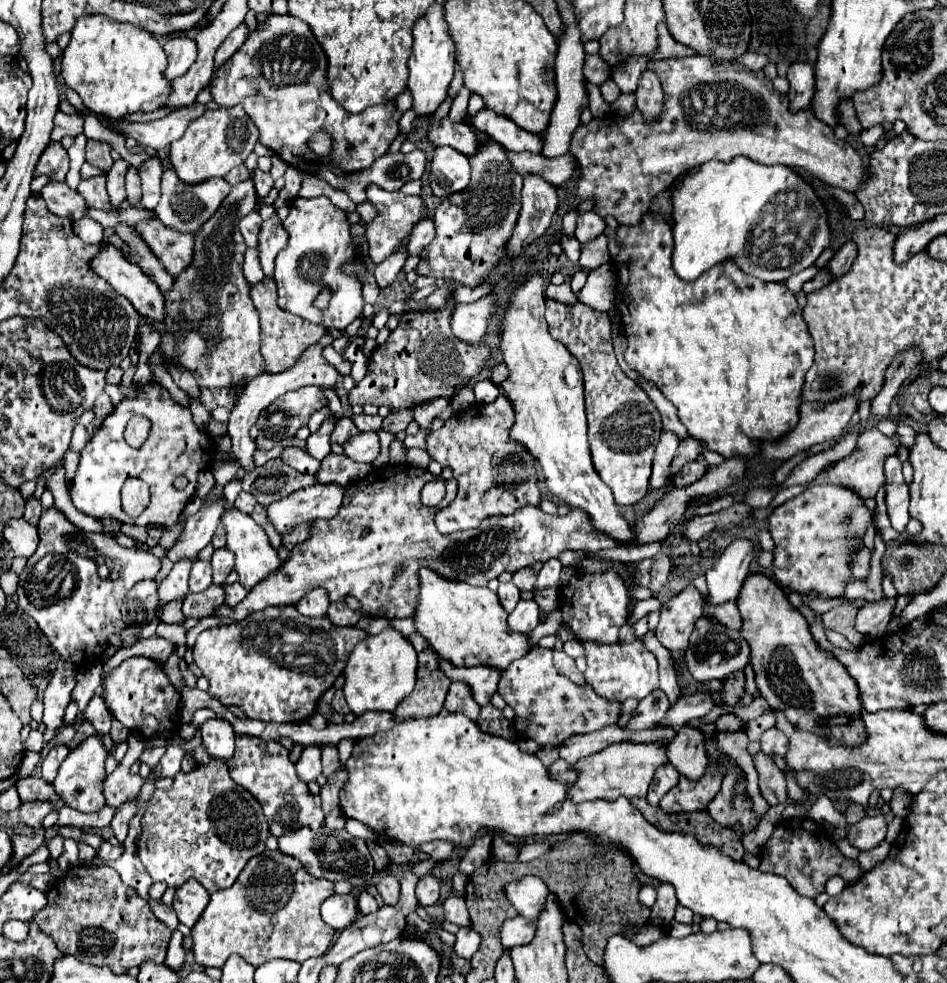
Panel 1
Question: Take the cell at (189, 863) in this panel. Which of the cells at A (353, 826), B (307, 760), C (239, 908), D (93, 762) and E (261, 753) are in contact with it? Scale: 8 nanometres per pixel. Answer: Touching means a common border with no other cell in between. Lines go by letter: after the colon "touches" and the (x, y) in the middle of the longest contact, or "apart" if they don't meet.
A: apart
B: apart
C: touches (236, 877)
D: apart
E: touches (250, 794)

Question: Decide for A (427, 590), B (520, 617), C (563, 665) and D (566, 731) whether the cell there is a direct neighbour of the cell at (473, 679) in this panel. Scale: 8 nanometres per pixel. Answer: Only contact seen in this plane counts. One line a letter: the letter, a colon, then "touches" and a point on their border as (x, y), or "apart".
A: touches (466, 666)
B: apart
C: apart
D: touches (498, 680)

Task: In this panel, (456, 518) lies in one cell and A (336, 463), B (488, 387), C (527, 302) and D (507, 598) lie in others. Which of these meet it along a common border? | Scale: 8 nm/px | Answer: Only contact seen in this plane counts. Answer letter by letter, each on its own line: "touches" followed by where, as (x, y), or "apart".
A: apart
B: touches (487, 402)
C: touches (521, 442)
D: apart

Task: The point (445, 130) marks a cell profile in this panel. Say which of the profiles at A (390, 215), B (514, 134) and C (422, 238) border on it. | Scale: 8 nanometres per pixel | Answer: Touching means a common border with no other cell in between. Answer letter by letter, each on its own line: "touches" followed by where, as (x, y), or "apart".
A: apart
B: touches (471, 126)
C: apart

